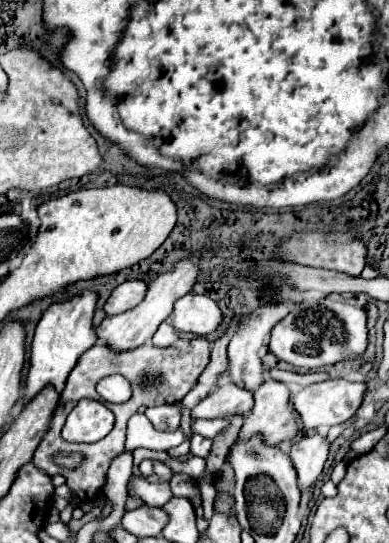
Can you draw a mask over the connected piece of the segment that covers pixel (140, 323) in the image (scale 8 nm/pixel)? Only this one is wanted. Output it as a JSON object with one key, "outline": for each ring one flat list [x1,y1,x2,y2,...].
{"outline":[[191,255,191,257,187,257,187,259,179,261,179,263,175,263,175,269,173,271,163,273,153,283,149,283,147,295,145,295,145,299,137,307,133,307,133,309,129,309,125,313,119,313,119,315,105,317,101,321,101,325,95,327,97,341,99,343,105,343,111,351,117,351,117,353,119,351,135,349,135,347,143,345,145,341,149,341,155,335,157,327,171,315,173,303,179,297,183,297,183,295,187,295,191,291,191,287,195,283,195,277,197,277,197,271,199,271,197,269,197,263,199,263,199,259,195,255]]}

